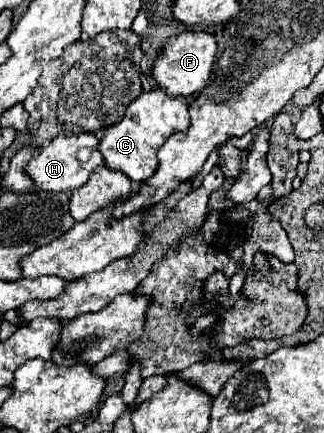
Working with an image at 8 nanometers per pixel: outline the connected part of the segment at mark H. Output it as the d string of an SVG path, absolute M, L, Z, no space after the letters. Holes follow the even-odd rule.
M81 133L77 137L59 135L47 147L43 147L43 151L37 157L33 157L33 161L29 161L29 175L33 177L35 185L43 191L73 191L85 185L91 171L103 163L103 155L99 153L99 137L95 133ZM81 149L91 151L87 161L79 161L77 155Z

